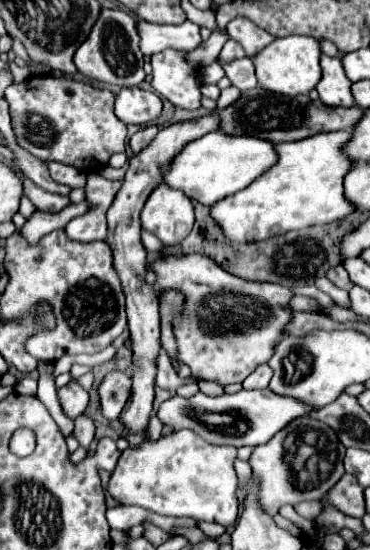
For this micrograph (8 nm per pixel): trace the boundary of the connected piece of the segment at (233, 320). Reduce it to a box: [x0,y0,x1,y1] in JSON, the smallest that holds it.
[150,253,292,385]

